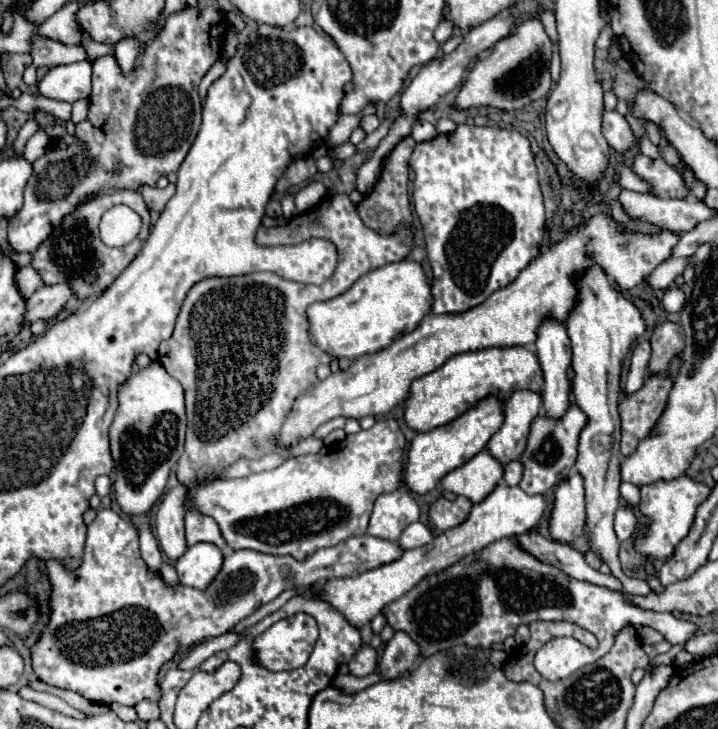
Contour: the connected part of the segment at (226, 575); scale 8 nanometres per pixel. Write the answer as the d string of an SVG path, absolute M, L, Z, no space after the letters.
M102 508L88 526L84 558L78 570L68 572L60 566L58 560L46 560L46 574L52 586L48 598L50 620L32 646L32 670L42 682L78 692L96 704L110 706L118 702L122 706L136 706L142 700L160 702L158 670L178 652L184 654L194 644L232 630L240 620L248 618L260 606L272 602L284 588L292 584L310 586L318 580L356 576L394 562L400 558L400 554L404 554L404 548L398 542L372 538L368 534L348 538L334 548L322 548L302 562L296 562L292 556L272 556L260 554L256 550L232 550L224 556L224 564L208 588L190 590L184 584L170 586L158 572L148 570L146 562L140 556L136 528L118 516L112 508Z

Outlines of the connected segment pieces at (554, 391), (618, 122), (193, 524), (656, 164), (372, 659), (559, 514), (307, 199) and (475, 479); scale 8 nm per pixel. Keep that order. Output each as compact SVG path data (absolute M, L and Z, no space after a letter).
M544 320L538 330L538 358L544 372L544 392L542 402L546 410L546 418L562 418L568 412L568 394L570 394L570 382L568 382L568 368L572 364L572 350L570 350L570 338L566 334L566 326L562 326L556 320Z
M616 110L614 112L604 112L602 134L608 140L608 144L616 150L616 154L624 154L630 148L638 146L638 138L634 136L630 124Z
M190 506L186 510L184 522L186 522L186 542L188 542L188 546L192 546L196 542L212 542L220 550L228 548L228 544L224 542L224 538L220 534L220 528L216 526L214 518L210 518L206 514L200 514L198 510L192 510L192 506Z
M642 154L634 160L634 172L654 186L654 194L660 198L690 198L690 190L682 184L682 176L676 168L664 160L652 160Z
M364 644L354 654L354 658L348 662L348 668L350 668L350 674L354 674L354 676L368 676L368 674L376 672L376 668L378 668L376 650L370 644Z
M572 470L554 488L554 508L550 514L550 538L572 544L586 527L586 500L582 476Z
M314 180L314 182L310 182L308 186L304 186L302 190L298 190L298 192L294 194L296 208L298 208L300 212L308 212L308 210L316 208L326 194L328 194L328 188L326 188L322 182Z
M482 450L456 470L448 472L440 480L440 486L476 504L482 502L498 486L502 476L504 476L504 466L500 466L500 462L492 462L492 458L488 458L488 454L484 454Z

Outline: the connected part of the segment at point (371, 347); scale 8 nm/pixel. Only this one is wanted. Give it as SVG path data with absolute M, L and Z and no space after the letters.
M402 260L376 268L358 278L344 294L308 306L308 332L312 344L334 358L356 360L386 348L396 336L412 332L430 312L432 294L418 262Z

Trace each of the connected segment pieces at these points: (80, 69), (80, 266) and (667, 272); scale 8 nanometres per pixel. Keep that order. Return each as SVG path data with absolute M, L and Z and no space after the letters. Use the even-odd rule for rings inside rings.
M88 60L56 66L38 84L42 96L62 102L88 98L92 90L92 64Z
M116 190L112 194L98 194L98 196L92 196L84 202L80 202L80 206L76 206L76 210L72 210L72 214L68 214L62 220L62 224L56 226L56 230L52 230L52 234L32 254L30 264L40 274L44 284L52 286L56 282L72 282L74 294L80 300L86 300L92 296L100 296L120 276L120 272L140 252L144 240L148 238L148 232L150 232L150 212L148 212L148 206L144 204L144 200L138 192ZM116 204L128 204L130 208L134 208L142 216L140 234L130 244L126 244L122 248L106 246L100 238L100 228L98 228L102 214Z
M670 258L670 260L662 262L662 264L650 274L650 278L648 278L650 288L652 288L652 290L666 290L666 288L670 288L670 284L674 282L674 278L684 272L686 264L688 264L688 258Z

